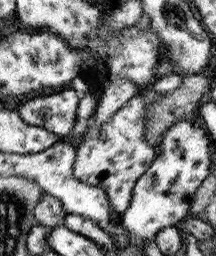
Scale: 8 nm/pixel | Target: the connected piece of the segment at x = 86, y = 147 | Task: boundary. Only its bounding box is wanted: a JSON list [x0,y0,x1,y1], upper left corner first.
[72,94,156,217]

